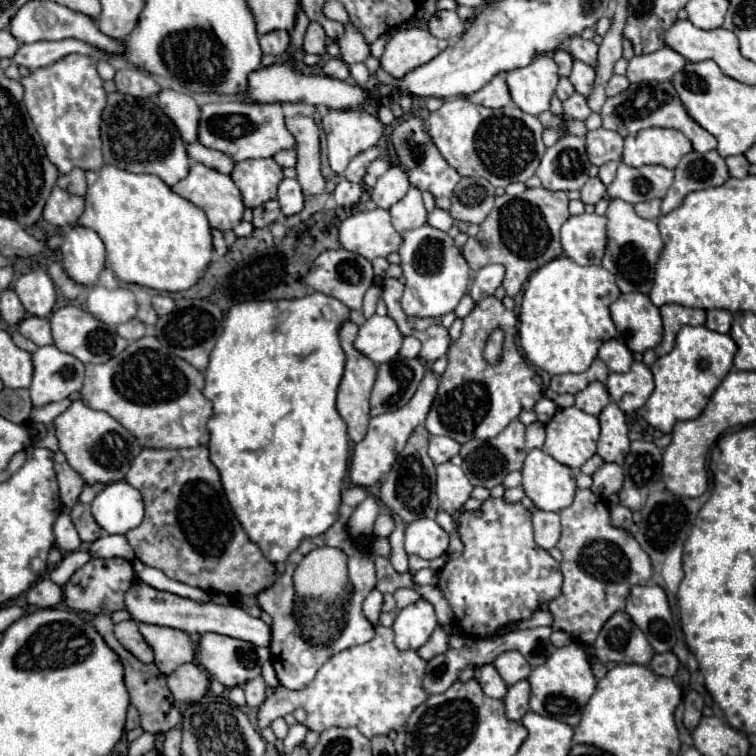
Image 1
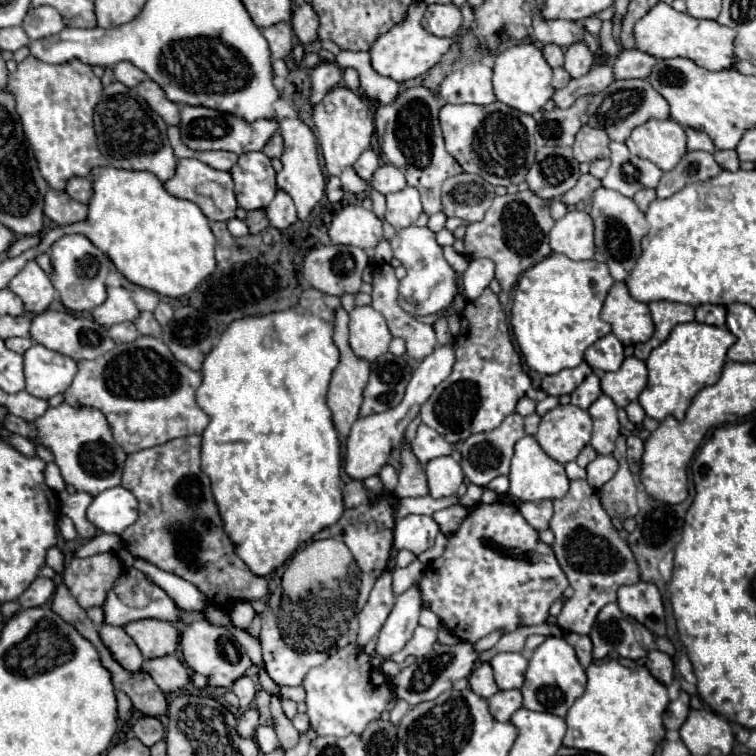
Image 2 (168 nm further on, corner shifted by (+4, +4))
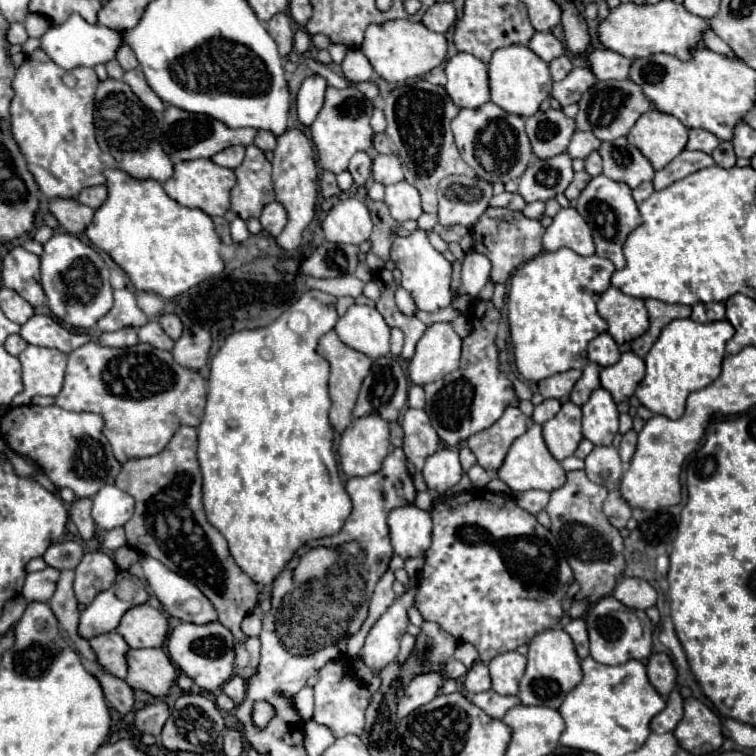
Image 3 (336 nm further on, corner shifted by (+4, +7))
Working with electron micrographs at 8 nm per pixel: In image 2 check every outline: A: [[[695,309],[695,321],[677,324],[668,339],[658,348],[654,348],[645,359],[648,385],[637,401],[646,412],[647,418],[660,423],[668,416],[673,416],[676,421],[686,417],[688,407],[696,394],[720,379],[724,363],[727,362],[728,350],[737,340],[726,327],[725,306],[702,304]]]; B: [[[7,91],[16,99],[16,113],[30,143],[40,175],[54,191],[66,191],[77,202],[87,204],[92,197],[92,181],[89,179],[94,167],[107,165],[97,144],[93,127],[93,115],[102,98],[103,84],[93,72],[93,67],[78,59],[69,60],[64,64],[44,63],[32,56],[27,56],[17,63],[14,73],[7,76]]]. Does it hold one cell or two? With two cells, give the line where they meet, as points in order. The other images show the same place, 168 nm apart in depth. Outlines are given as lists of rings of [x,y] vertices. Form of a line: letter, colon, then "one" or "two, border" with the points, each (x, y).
A: two, border (695, 321), (710, 324), (725, 327)
B: two, border (88, 177), (73, 175), (66, 182), (65, 190)

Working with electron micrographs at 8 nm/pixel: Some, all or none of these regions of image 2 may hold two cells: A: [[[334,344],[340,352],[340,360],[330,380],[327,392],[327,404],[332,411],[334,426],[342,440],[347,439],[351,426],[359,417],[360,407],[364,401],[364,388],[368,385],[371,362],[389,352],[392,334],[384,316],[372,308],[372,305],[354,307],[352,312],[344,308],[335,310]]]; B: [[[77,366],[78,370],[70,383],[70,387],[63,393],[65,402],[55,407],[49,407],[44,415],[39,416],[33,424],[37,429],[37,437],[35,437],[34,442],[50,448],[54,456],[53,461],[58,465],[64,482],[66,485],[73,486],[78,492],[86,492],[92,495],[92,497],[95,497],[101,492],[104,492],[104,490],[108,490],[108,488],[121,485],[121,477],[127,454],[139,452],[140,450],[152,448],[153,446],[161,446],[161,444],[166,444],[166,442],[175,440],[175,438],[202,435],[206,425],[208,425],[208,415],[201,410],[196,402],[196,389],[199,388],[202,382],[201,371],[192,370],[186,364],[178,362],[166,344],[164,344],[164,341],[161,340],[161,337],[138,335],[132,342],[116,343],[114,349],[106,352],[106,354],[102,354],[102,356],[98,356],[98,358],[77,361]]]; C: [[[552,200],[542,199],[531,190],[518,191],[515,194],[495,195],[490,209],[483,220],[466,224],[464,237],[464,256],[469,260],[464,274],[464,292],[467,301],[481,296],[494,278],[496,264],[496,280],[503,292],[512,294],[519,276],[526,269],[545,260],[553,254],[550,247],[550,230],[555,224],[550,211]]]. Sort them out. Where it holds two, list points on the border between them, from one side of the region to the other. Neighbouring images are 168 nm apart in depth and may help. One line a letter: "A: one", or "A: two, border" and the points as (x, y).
A: two, border (349, 313), (348, 343), (357, 355), (370, 363)
B: two, border (65, 401), (71, 405), (95, 407), (107, 420), (115, 441), (127, 453)
C: two, border (469, 260), (485, 257), (491, 259), (494, 263)

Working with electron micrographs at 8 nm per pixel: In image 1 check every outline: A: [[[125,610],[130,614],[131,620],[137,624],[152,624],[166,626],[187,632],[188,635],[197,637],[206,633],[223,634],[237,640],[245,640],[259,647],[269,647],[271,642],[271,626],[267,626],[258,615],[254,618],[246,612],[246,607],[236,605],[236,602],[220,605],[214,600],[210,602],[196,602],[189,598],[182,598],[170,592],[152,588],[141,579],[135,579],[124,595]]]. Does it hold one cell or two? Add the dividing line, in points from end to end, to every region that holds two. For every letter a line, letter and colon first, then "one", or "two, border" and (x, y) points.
A: one

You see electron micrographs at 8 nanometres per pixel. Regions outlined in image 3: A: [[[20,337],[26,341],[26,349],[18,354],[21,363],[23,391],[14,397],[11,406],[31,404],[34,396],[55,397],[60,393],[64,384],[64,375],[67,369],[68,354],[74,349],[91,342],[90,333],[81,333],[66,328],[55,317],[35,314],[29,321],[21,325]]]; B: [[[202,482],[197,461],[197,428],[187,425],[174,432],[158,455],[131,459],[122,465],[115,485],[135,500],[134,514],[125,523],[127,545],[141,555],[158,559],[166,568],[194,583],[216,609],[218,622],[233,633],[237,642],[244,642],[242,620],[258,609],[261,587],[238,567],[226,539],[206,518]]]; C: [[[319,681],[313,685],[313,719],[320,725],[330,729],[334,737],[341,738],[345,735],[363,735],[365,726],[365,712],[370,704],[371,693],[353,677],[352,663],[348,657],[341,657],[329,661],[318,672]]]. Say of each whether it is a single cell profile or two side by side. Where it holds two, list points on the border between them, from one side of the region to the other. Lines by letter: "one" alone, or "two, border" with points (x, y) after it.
A: two, border (27, 344), (57, 348), (67, 354)
B: one
C: one

